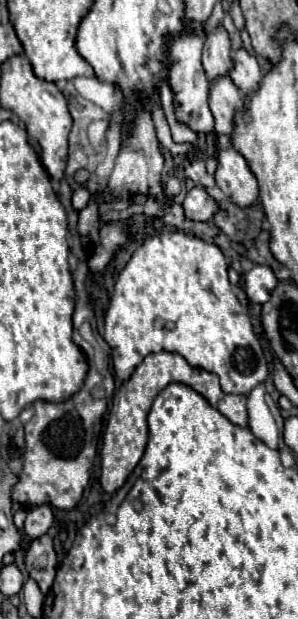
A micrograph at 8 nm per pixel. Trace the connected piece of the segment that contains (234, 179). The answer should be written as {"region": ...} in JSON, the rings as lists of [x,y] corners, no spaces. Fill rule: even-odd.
{"region":[[[219,151],[215,181],[219,189],[231,197],[231,201],[239,201],[239,205],[257,205],[259,183],[255,181],[255,175],[239,151]]]}

